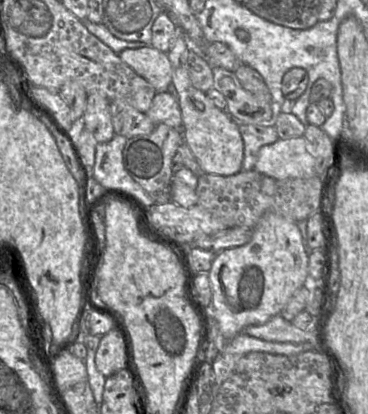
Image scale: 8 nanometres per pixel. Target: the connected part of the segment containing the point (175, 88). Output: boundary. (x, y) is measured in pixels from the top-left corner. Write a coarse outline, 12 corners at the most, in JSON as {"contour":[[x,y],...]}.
{"contour":[[191,46],[167,52],[181,132],[205,174],[242,171],[240,125],[190,80]]}

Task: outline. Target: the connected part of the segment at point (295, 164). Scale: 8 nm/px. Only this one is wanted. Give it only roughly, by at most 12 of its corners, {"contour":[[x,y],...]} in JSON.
{"contour":[[302,137],[263,146],[254,170],[275,179],[310,178],[315,158]]}

